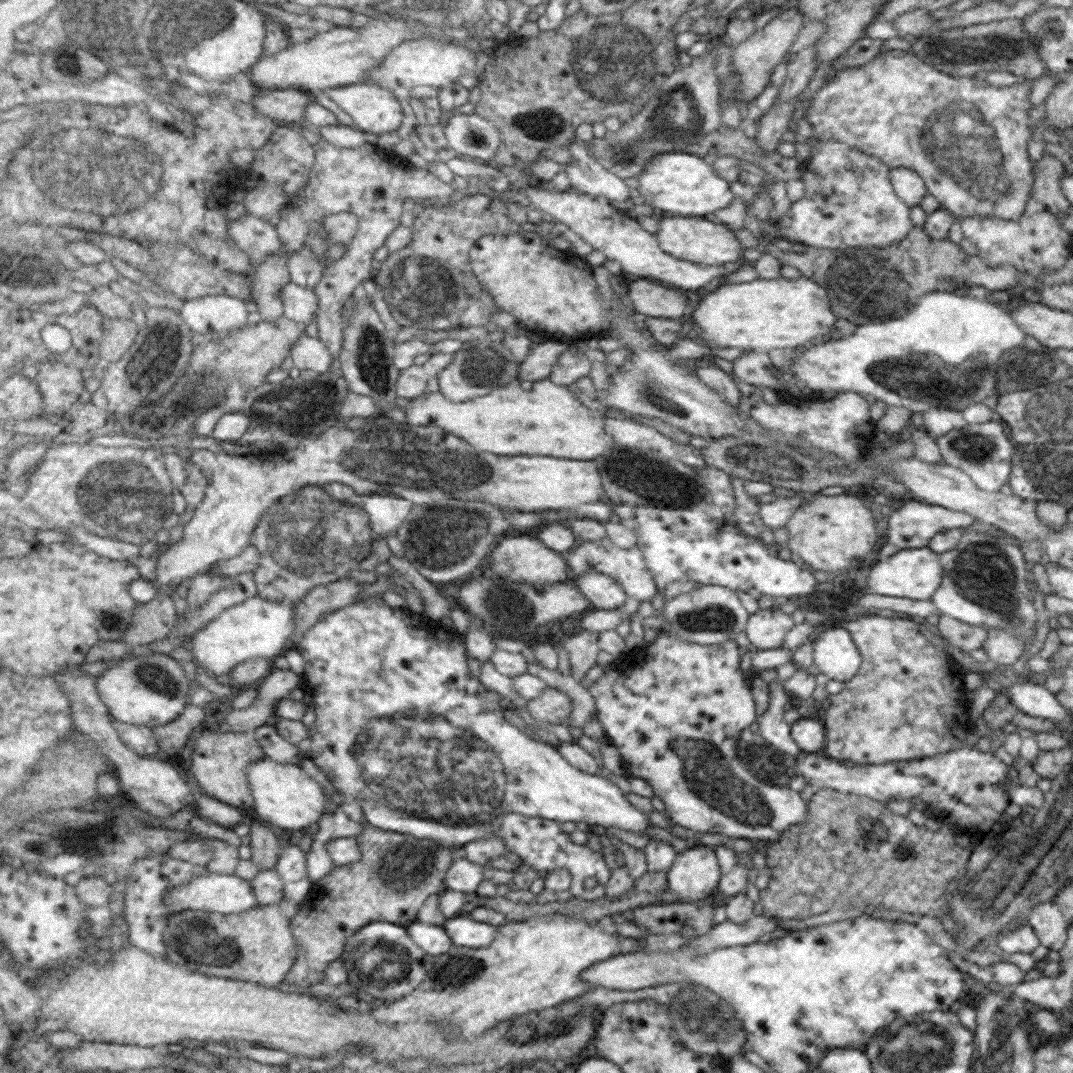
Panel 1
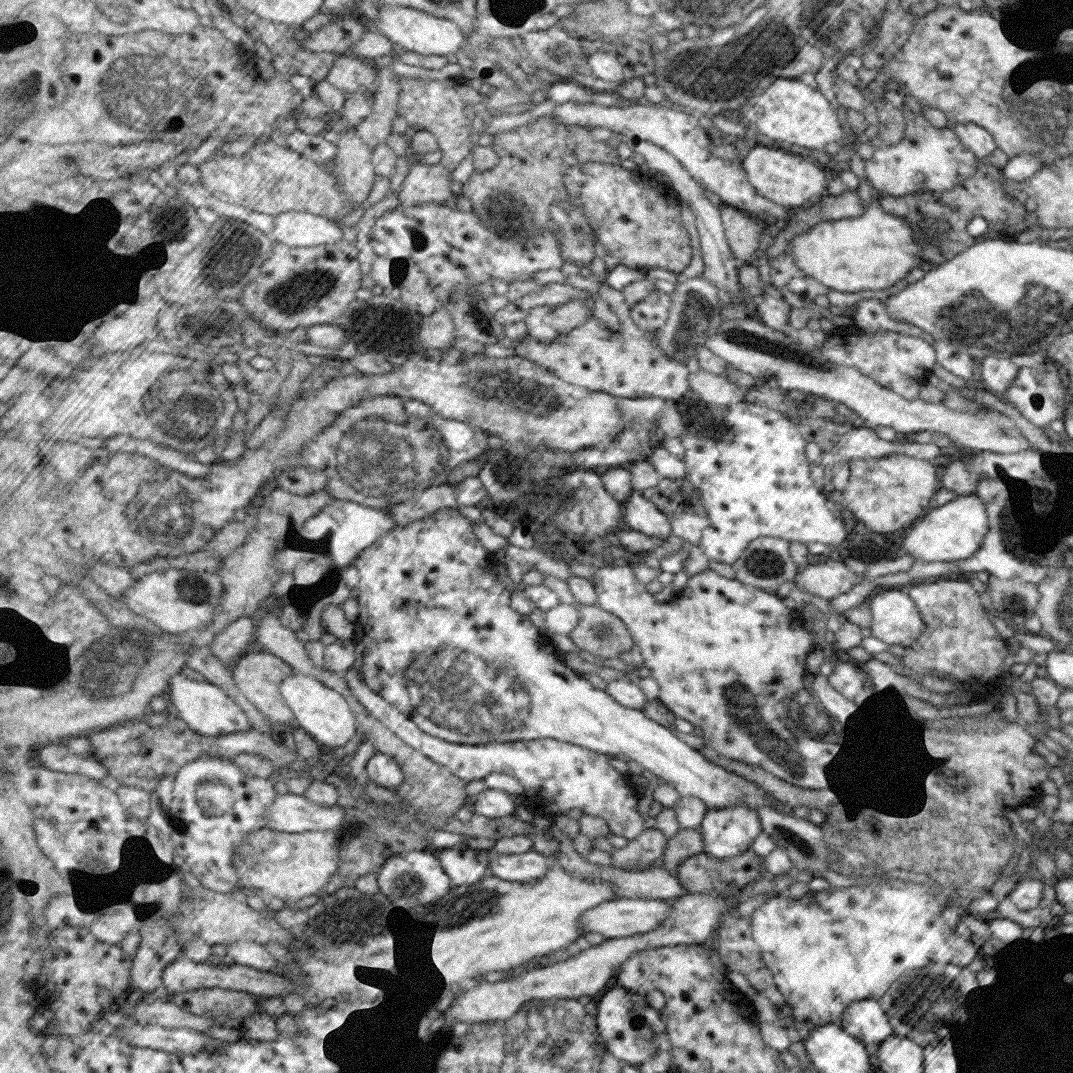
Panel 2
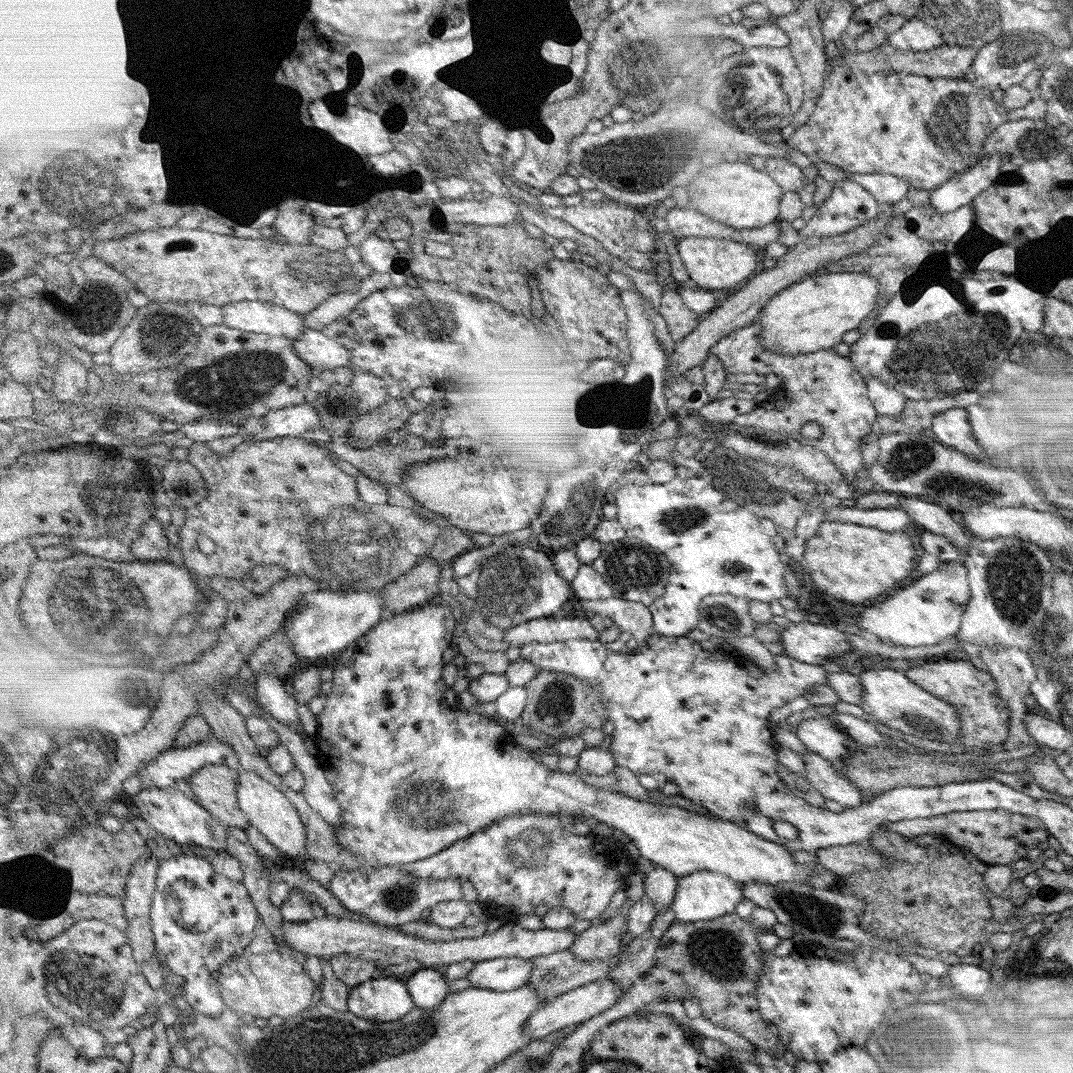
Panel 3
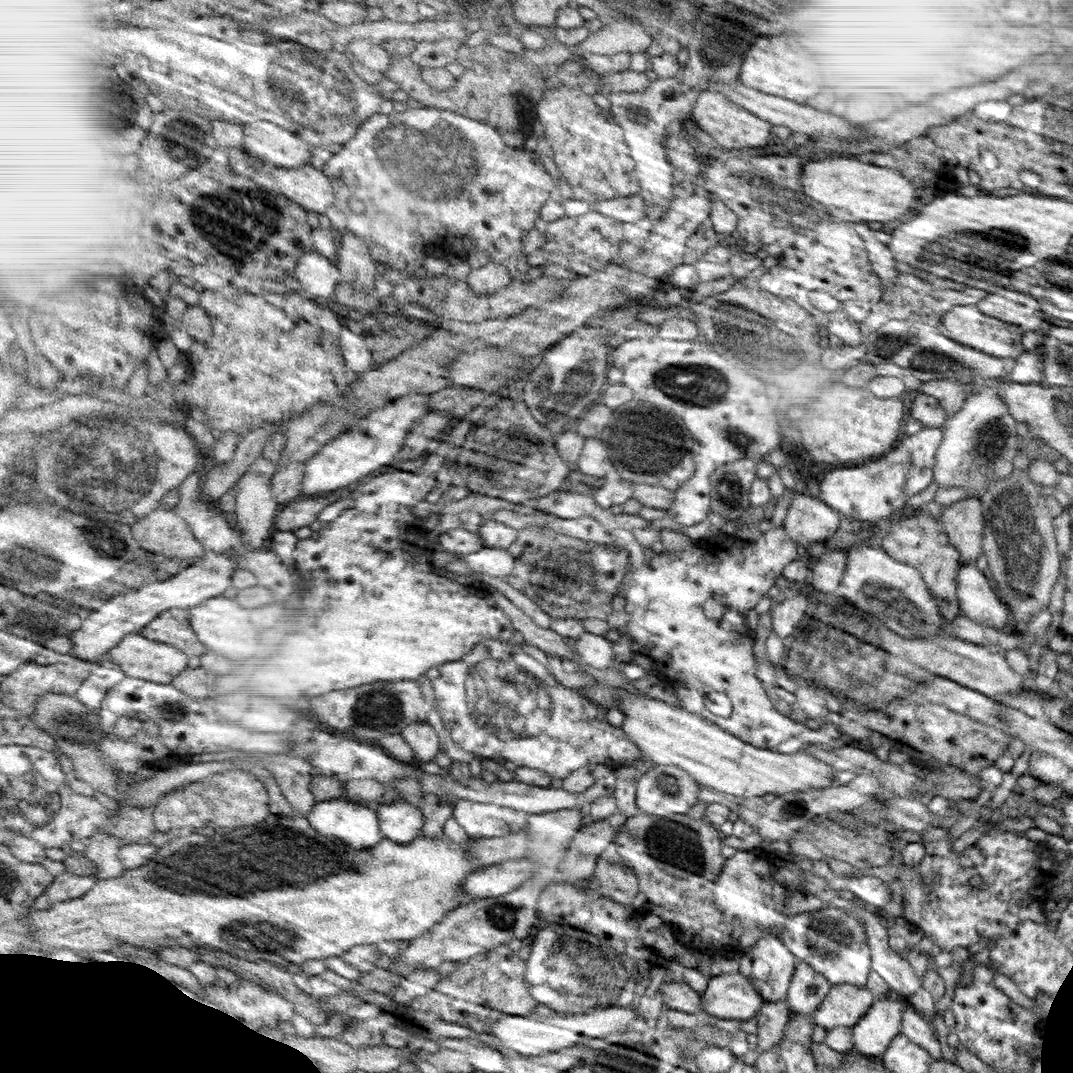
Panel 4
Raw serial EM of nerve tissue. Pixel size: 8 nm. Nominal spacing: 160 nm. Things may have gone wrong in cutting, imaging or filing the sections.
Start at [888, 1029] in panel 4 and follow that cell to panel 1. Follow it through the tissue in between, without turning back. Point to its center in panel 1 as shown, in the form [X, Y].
[1004, 1071]

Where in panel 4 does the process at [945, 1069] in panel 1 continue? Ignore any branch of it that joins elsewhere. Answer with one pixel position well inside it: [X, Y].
[834, 942]

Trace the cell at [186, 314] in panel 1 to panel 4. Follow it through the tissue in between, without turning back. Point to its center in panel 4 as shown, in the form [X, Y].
[276, 147]

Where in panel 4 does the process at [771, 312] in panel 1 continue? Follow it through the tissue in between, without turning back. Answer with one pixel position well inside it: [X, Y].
[855, 192]

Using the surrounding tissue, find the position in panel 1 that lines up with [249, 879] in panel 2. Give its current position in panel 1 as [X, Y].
[209, 965]

